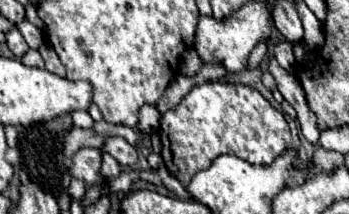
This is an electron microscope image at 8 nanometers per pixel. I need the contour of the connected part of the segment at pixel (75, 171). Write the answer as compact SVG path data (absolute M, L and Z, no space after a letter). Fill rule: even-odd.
M79 149L71 159L71 175L85 181L87 185L99 185L99 165L101 165L101 153L99 149Z

